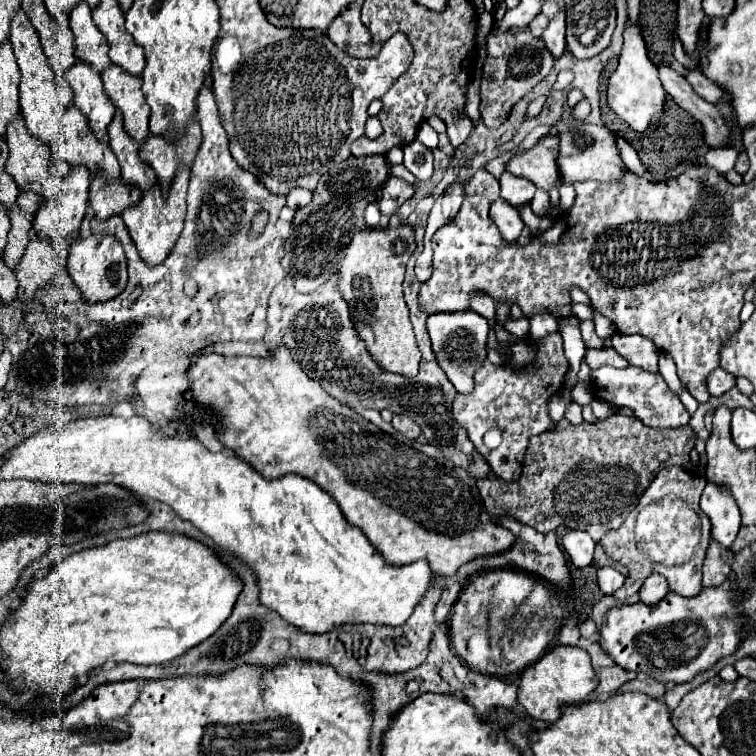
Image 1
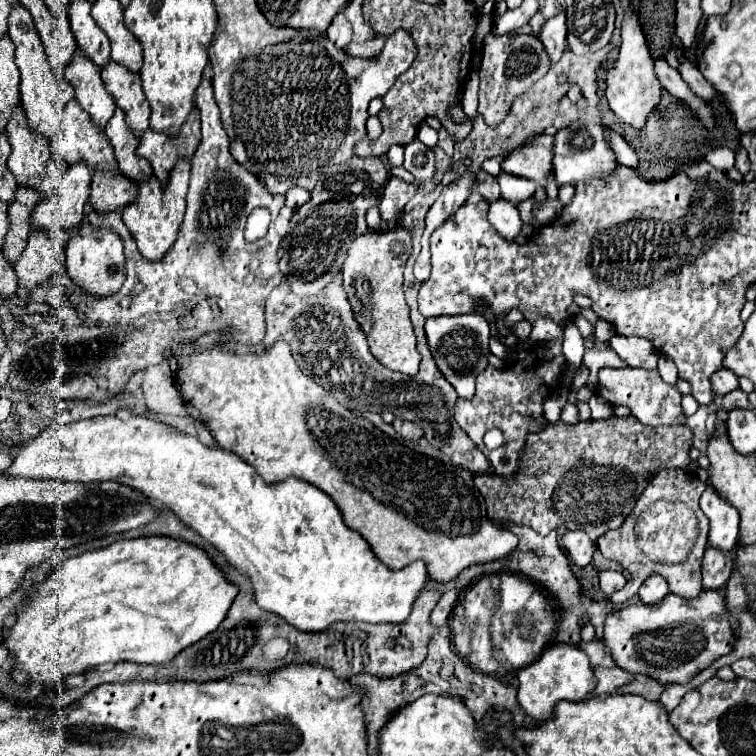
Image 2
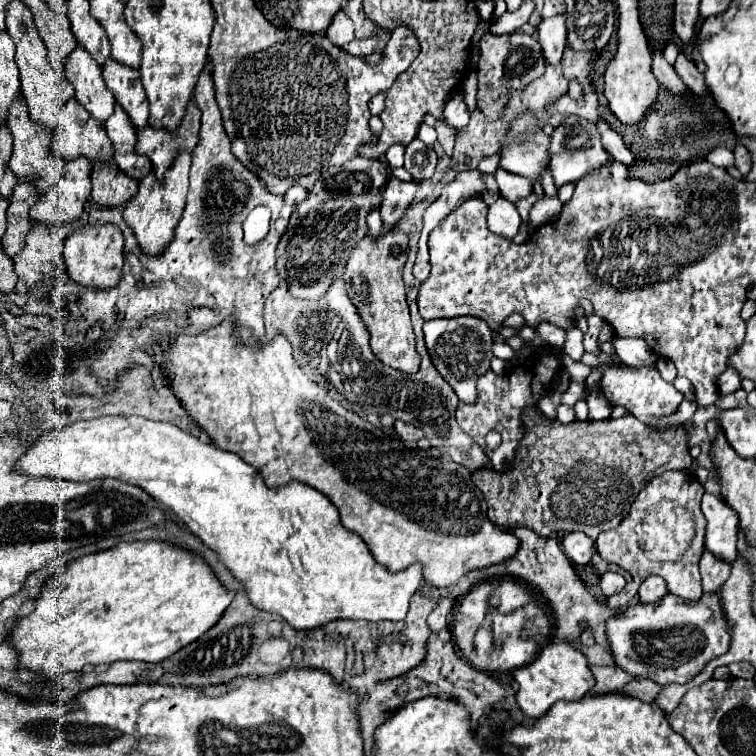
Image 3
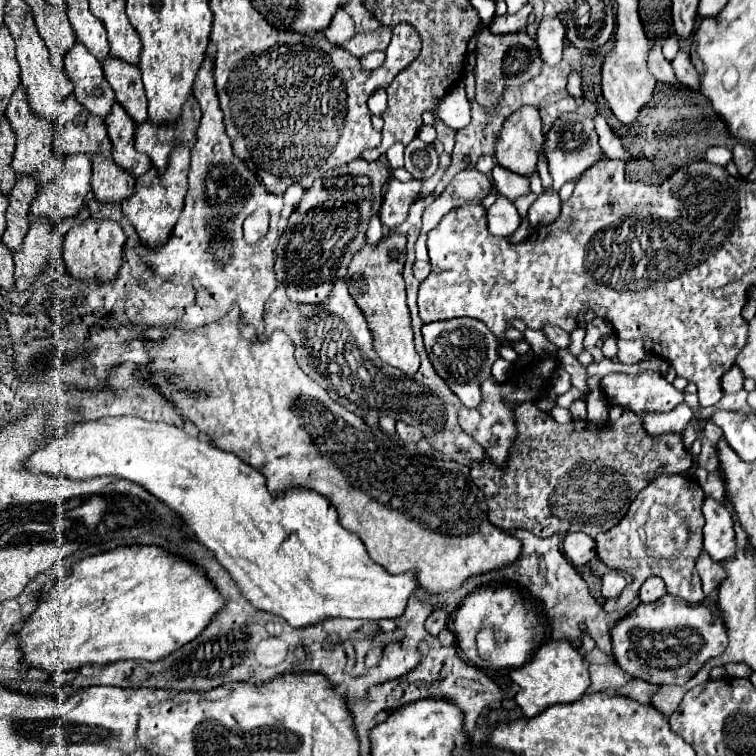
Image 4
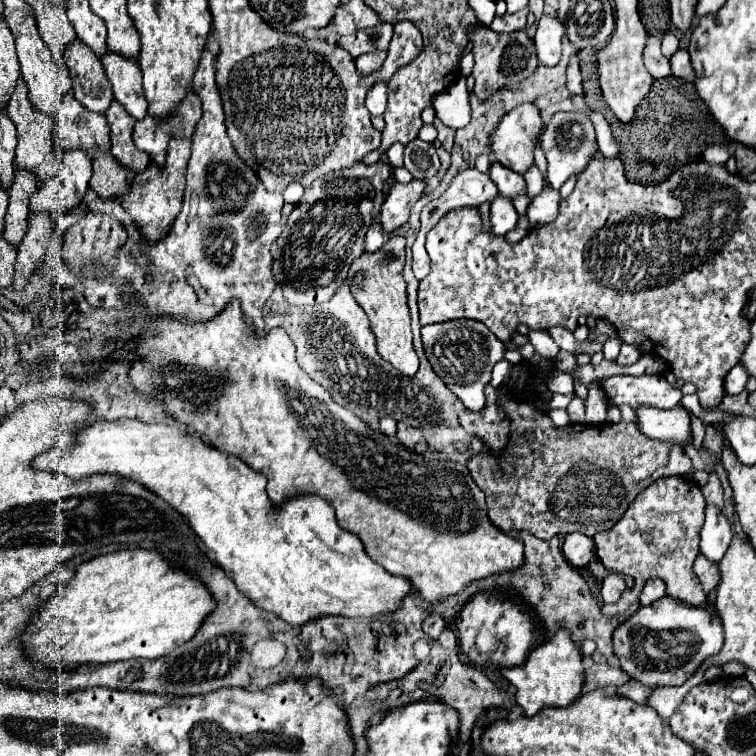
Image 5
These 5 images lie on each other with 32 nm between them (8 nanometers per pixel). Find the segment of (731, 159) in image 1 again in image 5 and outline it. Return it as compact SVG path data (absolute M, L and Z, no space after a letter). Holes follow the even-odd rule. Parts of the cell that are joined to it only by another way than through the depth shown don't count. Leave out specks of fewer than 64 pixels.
M710 146L710 148L704 150L702 158L710 164L726 164L728 150L726 150L726 146Z

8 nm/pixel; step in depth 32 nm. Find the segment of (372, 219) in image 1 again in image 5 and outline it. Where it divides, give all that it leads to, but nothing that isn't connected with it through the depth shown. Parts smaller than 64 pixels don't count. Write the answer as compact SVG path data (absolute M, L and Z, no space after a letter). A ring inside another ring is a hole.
M374 222L366 234L366 246L364 250L366 252L378 252L382 248L382 244L386 242L386 236L382 232L382 226L378 222Z

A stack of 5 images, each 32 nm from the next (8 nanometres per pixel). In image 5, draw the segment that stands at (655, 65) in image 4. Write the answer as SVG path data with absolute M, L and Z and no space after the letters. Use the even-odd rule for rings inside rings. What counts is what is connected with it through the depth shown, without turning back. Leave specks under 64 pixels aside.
M648 36L646 46L644 46L644 64L648 72L654 78L666 78L672 74L668 58L660 52L660 38L658 36Z

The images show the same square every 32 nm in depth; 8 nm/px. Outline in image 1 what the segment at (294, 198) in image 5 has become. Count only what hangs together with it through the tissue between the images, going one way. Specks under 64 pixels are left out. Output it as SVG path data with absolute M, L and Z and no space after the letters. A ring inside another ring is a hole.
M292 188L292 190L288 192L288 196L286 196L286 204L288 204L290 208L296 210L296 208L308 204L310 198L312 198L312 192L310 192L310 190L304 190L304 188Z

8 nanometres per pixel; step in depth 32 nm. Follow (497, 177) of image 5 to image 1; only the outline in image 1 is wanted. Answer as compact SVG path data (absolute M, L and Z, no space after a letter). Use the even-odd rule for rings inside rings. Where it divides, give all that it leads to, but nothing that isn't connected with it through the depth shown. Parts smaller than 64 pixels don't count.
M504 172L500 176L500 188L502 188L502 198L506 202L510 202L512 206L520 206L520 204L530 202L536 192L536 186L530 180L518 178L510 172Z

